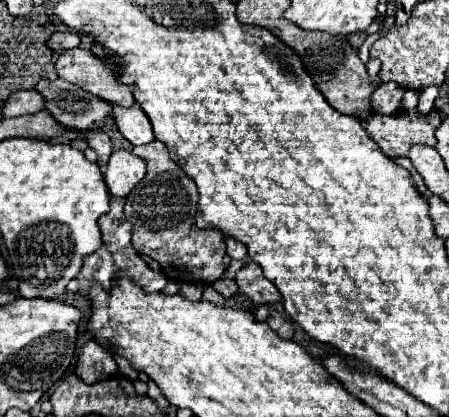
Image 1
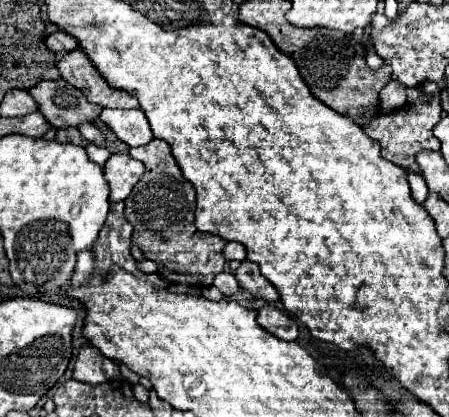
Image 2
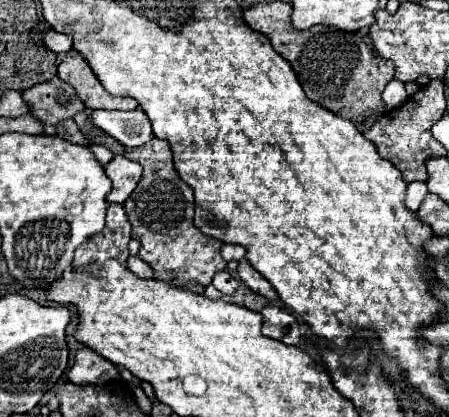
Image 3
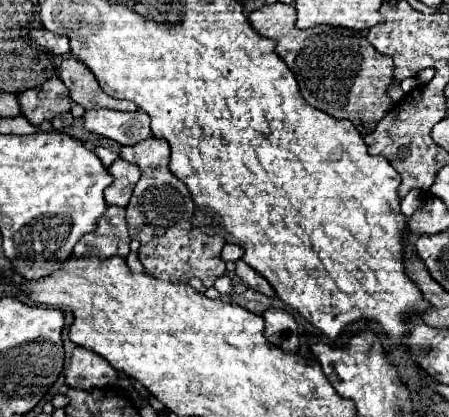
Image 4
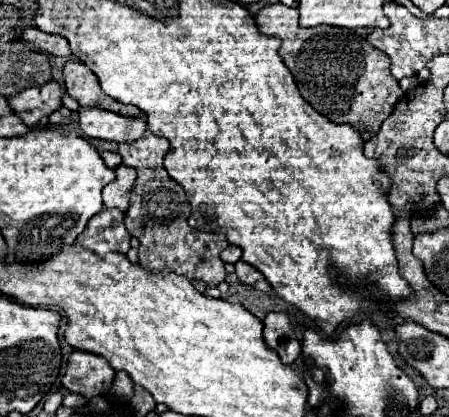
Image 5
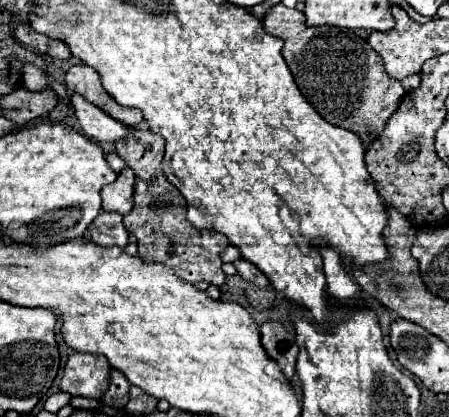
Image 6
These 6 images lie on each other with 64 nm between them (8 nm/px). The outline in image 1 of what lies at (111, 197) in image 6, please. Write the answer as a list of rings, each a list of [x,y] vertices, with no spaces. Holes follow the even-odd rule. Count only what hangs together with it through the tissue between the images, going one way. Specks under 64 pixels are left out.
[[[128,150],[112,152],[106,170],[106,186],[112,196],[126,196],[146,174],[146,164]]]

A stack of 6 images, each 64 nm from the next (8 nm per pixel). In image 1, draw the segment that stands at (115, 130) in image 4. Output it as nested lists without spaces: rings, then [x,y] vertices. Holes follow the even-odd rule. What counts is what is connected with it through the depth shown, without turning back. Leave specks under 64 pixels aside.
[[[116,106],[112,110],[114,118],[116,118],[116,124],[118,124],[118,130],[122,132],[122,136],[126,140],[130,140],[134,146],[138,144],[148,144],[154,138],[154,132],[152,132],[152,124],[148,124],[148,116],[144,116],[144,110],[142,108],[120,108]]]

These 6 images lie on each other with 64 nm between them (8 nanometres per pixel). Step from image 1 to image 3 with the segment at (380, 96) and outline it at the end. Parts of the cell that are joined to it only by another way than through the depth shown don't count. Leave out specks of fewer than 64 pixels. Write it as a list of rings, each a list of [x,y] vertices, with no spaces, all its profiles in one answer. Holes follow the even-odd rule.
[[[390,80],[388,86],[384,88],[382,92],[382,100],[386,104],[386,110],[392,110],[392,108],[400,108],[400,104],[404,104],[404,100],[408,98],[406,90],[404,90],[404,84],[400,80]]]

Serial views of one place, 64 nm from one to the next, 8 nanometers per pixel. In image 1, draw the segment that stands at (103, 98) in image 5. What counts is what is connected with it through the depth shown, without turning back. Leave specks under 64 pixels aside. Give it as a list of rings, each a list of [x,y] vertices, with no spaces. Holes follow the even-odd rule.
[[[80,46],[62,52],[60,58],[56,60],[56,72],[60,78],[68,80],[70,84],[80,86],[82,90],[86,90],[102,100],[108,100],[112,104],[128,108],[134,104],[134,96],[132,96],[132,86],[120,82],[120,68],[122,66],[124,64],[122,64],[120,56],[116,56],[114,52],[108,52],[108,56],[96,56],[92,50],[80,48]]]

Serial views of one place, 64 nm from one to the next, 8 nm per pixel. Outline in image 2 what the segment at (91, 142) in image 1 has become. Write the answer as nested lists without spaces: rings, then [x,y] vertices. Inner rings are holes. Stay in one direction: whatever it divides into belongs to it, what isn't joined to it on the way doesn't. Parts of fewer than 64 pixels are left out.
[[[82,124],[78,130],[82,132],[82,136],[84,136],[88,142],[92,142],[92,144],[96,144],[96,146],[106,146],[106,136],[102,136],[102,132],[100,132],[94,124]]]

